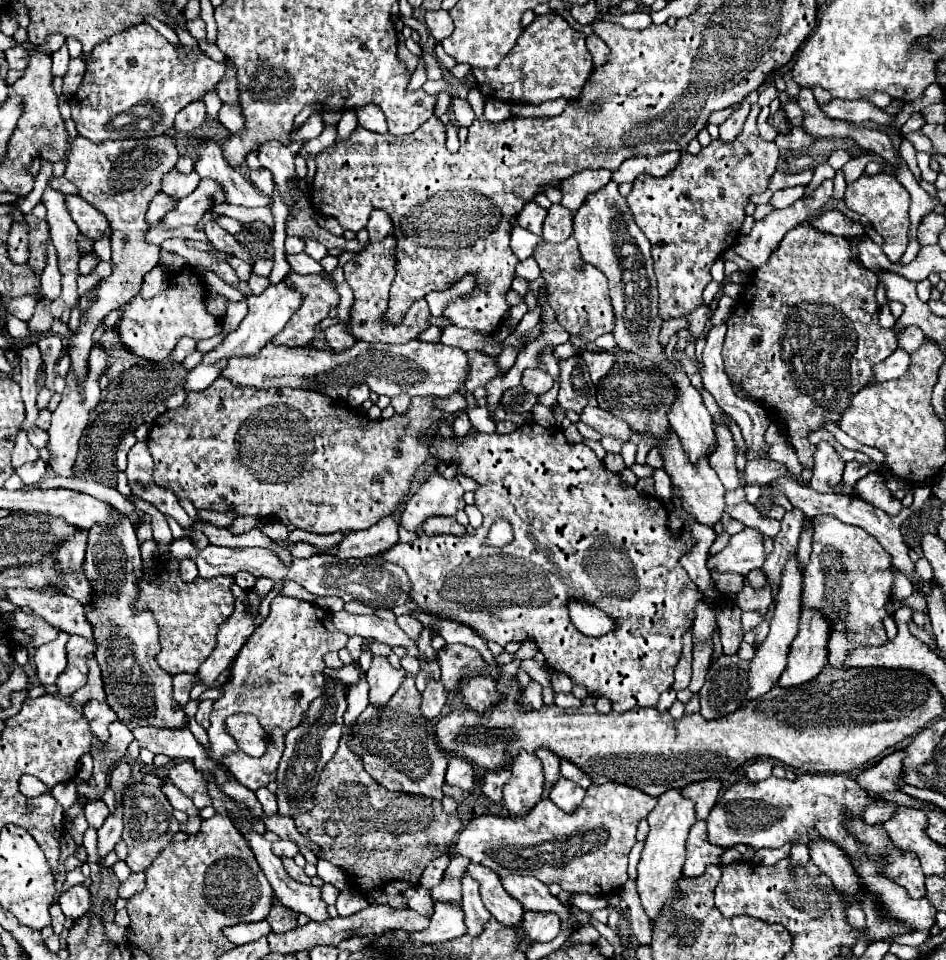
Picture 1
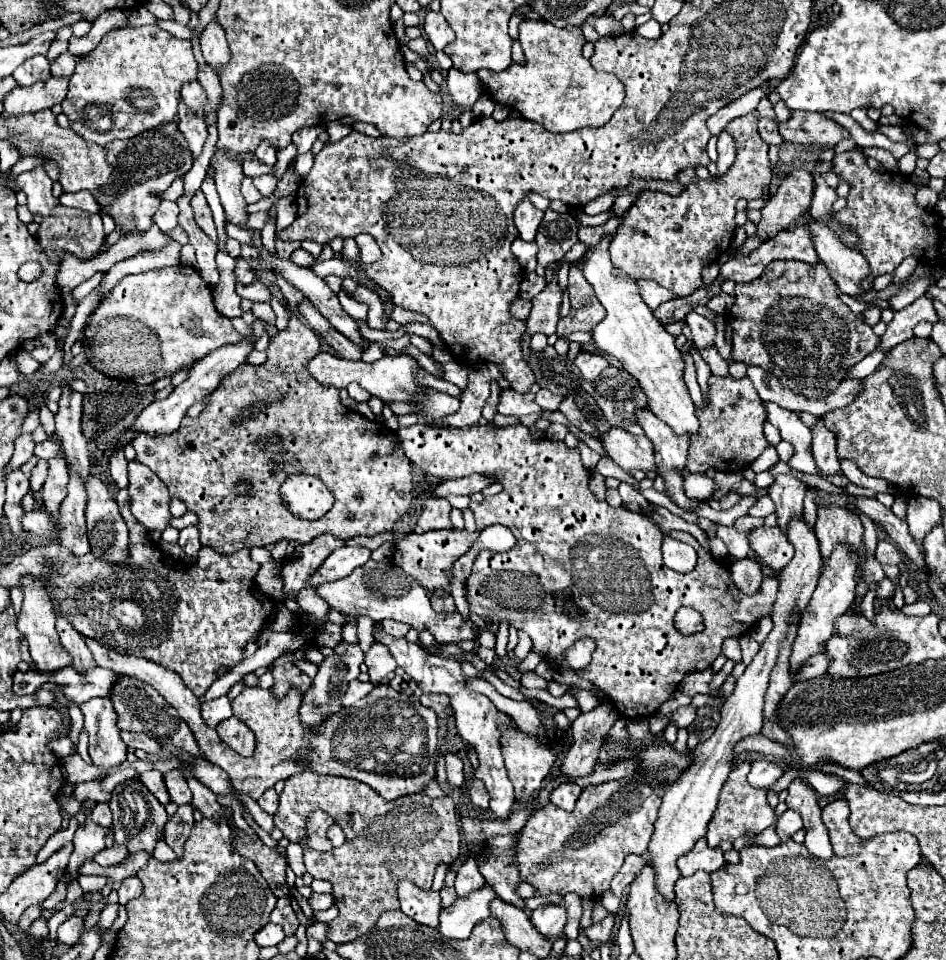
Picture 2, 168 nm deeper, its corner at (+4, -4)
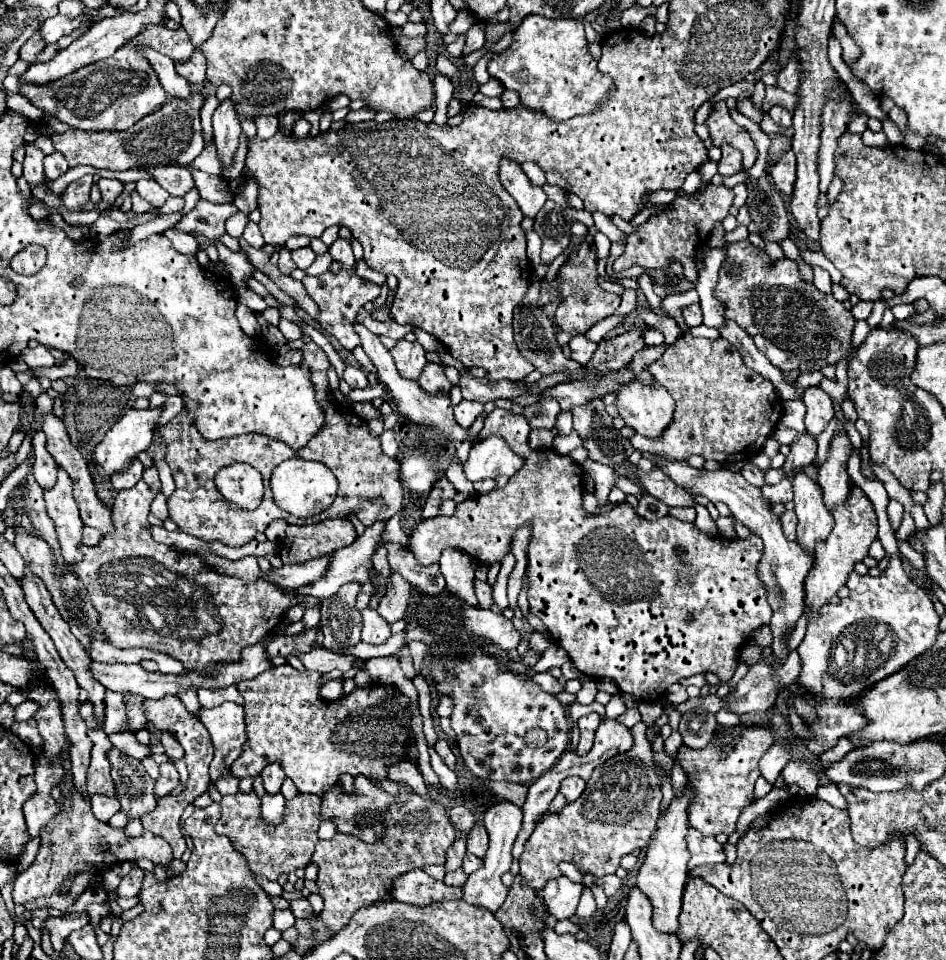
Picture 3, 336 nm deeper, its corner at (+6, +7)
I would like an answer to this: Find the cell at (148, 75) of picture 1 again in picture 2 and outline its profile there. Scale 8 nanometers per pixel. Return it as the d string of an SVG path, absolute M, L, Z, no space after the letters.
M159 26L111 30L89 54L89 60L77 64L61 108L79 136L105 146L117 138L133 138L159 124L173 122L179 90L195 78L197 62L189 40L175 38Z

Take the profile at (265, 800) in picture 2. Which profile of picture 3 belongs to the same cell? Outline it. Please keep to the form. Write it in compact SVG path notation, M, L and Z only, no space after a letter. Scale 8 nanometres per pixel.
M271 763L271 765L267 765L265 771L261 773L261 779L263 779L265 791L267 791L269 795L275 795L275 793L279 793L279 789L281 789L281 783L283 783L283 779L285 779L285 773L283 773L283 769L279 767L279 763Z

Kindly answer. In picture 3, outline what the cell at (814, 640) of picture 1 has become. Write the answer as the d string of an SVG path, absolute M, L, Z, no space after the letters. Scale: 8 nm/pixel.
M853 487L845 507L841 505L833 509L833 517L835 527L827 537L827 541L817 547L815 553L817 563L813 565L813 571L809 571L805 579L805 615L809 621L817 619L817 615L821 615L821 607L829 603L829 599L835 597L841 587L845 587L849 573L853 571L853 565L869 553L869 545L877 537L877 515L873 511L871 501L863 495L859 487Z

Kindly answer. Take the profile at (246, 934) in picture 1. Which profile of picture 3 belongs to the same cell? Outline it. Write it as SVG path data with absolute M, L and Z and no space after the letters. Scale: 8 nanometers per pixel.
M277 909L277 911L275 911L273 927L275 927L277 931L289 929L289 927L293 927L293 923L295 923L295 917L293 917L293 913L291 913L289 909Z

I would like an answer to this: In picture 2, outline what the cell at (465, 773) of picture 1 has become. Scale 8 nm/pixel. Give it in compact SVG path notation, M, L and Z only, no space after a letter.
M445 754L447 762L447 782L451 786L461 786L463 784L463 762L455 754Z

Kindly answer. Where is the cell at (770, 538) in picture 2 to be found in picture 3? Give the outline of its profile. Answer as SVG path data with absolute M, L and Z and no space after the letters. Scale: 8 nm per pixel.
M785 511L783 515L779 515L779 521L781 521L781 527L783 527L783 533L789 541L795 541L795 525L797 525L797 517L793 511Z

